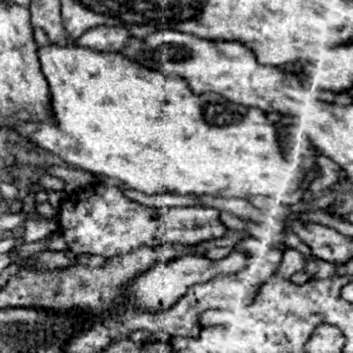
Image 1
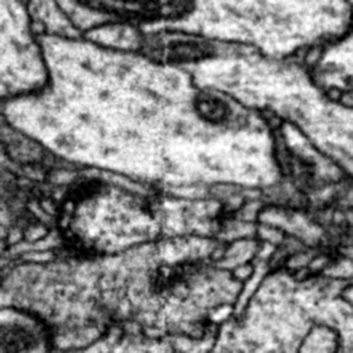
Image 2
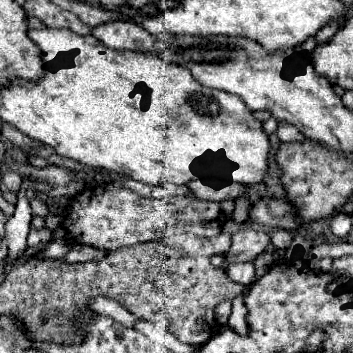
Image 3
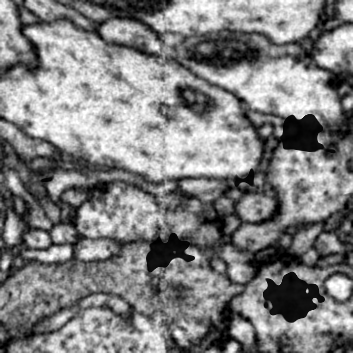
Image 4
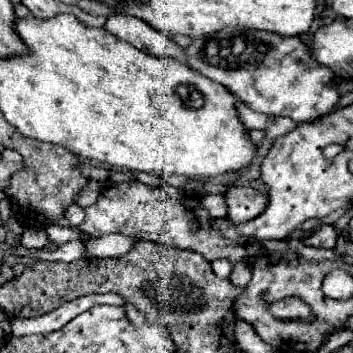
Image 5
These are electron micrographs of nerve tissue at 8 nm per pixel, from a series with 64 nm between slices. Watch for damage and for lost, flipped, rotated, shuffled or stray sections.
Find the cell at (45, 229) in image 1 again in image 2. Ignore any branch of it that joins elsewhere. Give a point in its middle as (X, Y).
(35, 232)

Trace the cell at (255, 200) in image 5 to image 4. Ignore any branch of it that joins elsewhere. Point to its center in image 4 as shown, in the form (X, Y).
(252, 208)

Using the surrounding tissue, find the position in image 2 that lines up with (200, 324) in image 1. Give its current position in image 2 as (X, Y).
(201, 321)

